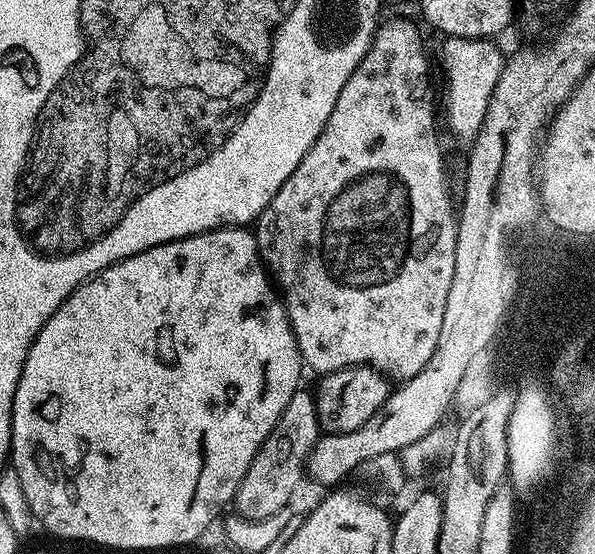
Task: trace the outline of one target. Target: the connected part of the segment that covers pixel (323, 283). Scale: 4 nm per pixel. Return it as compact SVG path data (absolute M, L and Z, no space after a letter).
M392 19L389 23L387 21L381 22L377 26L376 36L372 38L372 44L366 53L366 57L362 59L358 69L354 69L350 81L346 81L346 85L342 87L342 93L338 93L338 101L334 105L334 113L330 113L330 121L326 121L322 133L318 133L318 141L314 141L314 145L310 145L306 157L302 157L302 161L298 161L298 169L294 169L294 173L290 173L290 177L286 177L282 189L278 189L278 193L274 193L270 205L266 205L264 212L256 218L254 234L256 236L256 244L260 250L260 260L263 261L269 276L274 280L275 286L283 298L284 305L288 309L288 320L292 326L293 333L296 334L300 357L304 360L304 366L309 372L320 371L319 373L327 373L329 371L341 371L343 367L366 366L375 367L377 371L384 372L393 380L396 378L398 379L396 381L405 381L414 378L426 365L426 361L430 361L430 357L434 357L434 349L438 345L438 332L442 330L442 317L446 317L446 296L450 293L450 285L454 281L454 253L456 252L458 215L454 210L454 203L452 207L452 195L448 192L448 179L444 176L444 155L440 152L440 139L436 136L436 115L432 112L431 101L424 99L424 86L428 83L428 79L424 74L427 71L428 59L424 56L423 45L420 44L419 29L408 19Z

